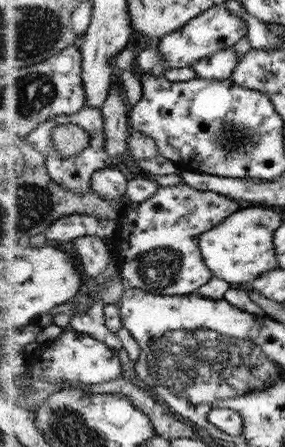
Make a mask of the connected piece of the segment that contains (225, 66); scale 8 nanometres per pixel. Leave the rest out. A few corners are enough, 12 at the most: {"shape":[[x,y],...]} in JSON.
{"shape":[[232,47],[192,68],[197,77],[222,81],[234,75],[240,57]]}

